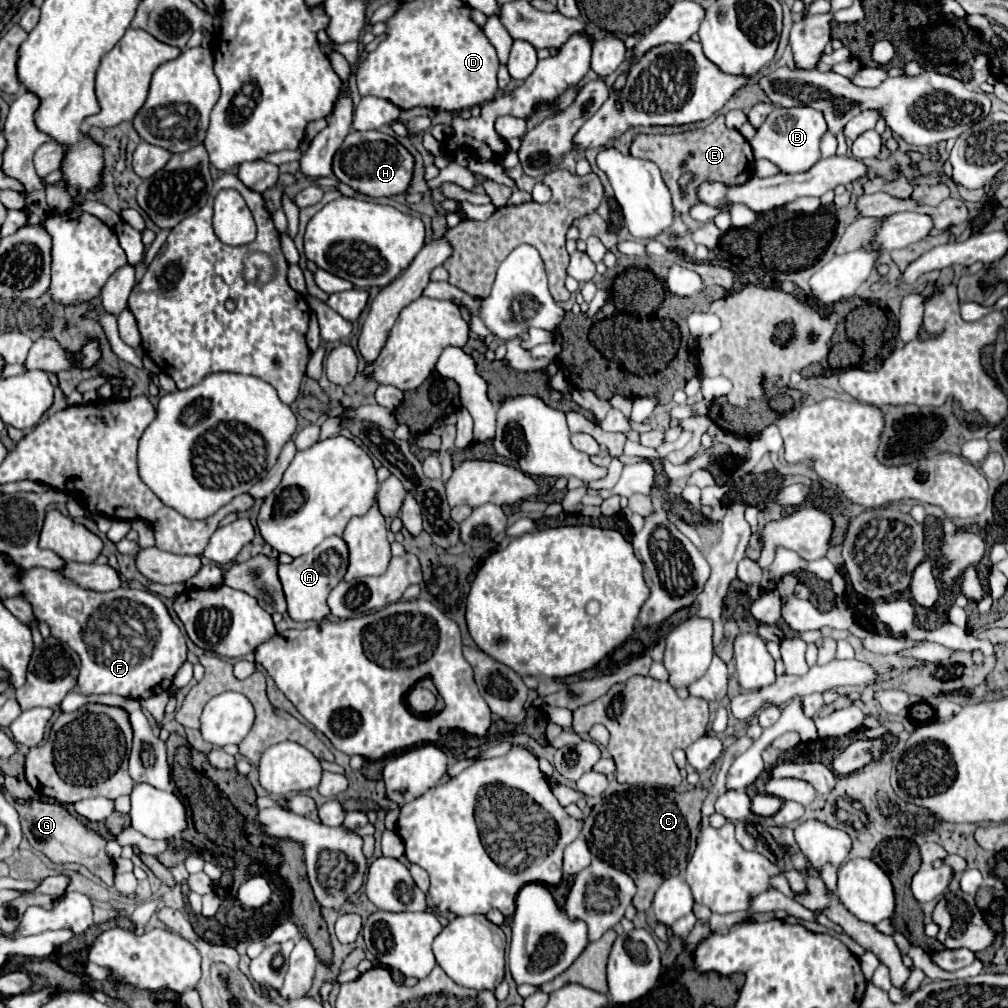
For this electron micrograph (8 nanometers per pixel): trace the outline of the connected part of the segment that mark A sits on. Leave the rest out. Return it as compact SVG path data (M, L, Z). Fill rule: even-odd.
M339 536L325 538L313 552L295 558L291 564L279 564L279 580L287 598L287 614L297 622L323 620L329 616L327 596L343 580L347 570L347 544Z

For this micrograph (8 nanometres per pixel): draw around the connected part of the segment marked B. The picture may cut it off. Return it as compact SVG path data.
M775 106L773 112L767 116L763 126L757 130L753 140L749 140L755 158L771 160L775 166L779 166L781 172L803 172L809 170L819 158L819 140L823 138L823 132L827 132L827 124L823 120L823 114L801 106L801 108L783 108Z

